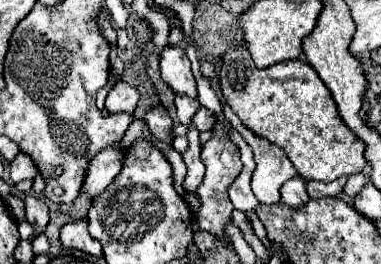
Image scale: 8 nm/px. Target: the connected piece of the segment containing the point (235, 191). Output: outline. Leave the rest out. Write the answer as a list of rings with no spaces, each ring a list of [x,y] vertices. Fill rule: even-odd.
[[[223,114],[219,116],[219,122],[221,122],[223,128],[227,130],[229,138],[237,144],[237,148],[239,148],[239,152],[241,152],[241,160],[243,160],[243,164],[245,164],[243,172],[239,174],[239,178],[237,178],[237,180],[231,184],[231,188],[229,188],[229,198],[231,198],[231,202],[233,202],[233,206],[235,206],[237,210],[247,212],[247,214],[257,212],[259,200],[255,198],[255,194],[253,194],[253,190],[251,190],[251,186],[249,186],[251,174],[253,174],[253,170],[255,170],[255,160],[253,160],[251,148],[245,144],[243,136],[231,126],[231,122],[229,122]]]

